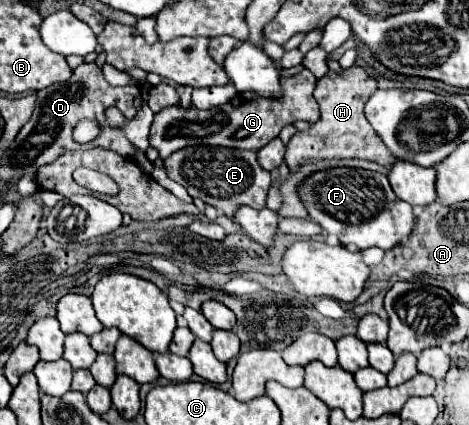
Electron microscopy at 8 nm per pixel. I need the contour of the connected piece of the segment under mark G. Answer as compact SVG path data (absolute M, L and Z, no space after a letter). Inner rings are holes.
M303 69L293 77L281 77L281 97L261 97L259 93L255 93L253 99L235 97L229 103L211 109L197 109L195 105L187 109L181 105L169 105L155 113L149 133L149 145L159 149L159 155L163 159L169 157L173 151L189 145L223 145L257 151L259 147L263 147L263 143L267 143L267 139L277 137L281 127L285 127L287 123L295 123L299 119L315 123L319 119L319 107L313 97L315 81L315 75L309 69Z

